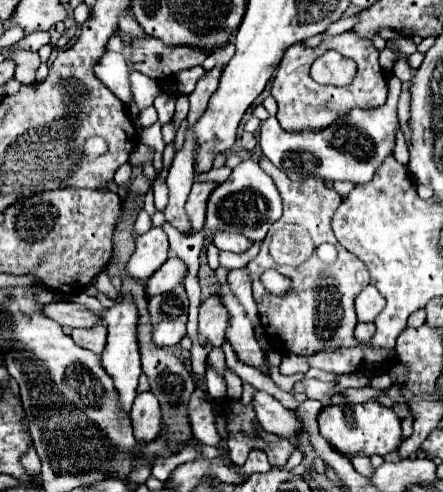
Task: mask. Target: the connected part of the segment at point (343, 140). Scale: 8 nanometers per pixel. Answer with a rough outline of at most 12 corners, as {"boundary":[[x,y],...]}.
{"boundary":[[402,82],[321,134],[261,122],[263,154],[291,180],[367,184],[395,146]]}

